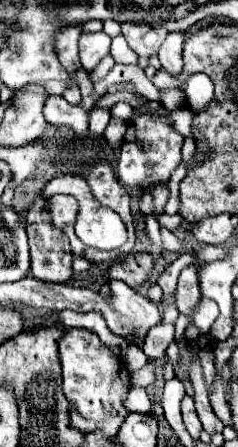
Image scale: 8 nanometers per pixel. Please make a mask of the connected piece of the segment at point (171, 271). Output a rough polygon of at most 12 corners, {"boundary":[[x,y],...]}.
{"boundary":[[194,253],[180,255],[160,273],[156,283],[164,297],[174,297],[176,279],[186,265],[196,259]]}

